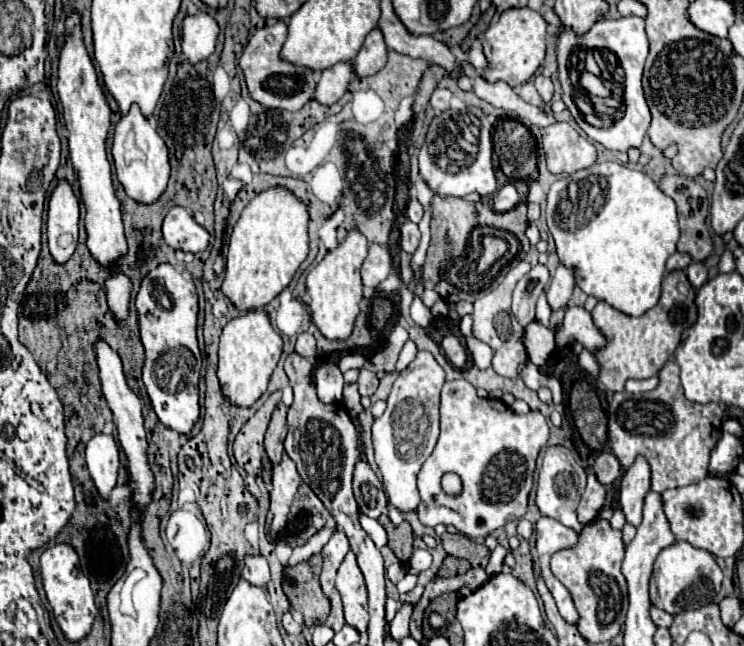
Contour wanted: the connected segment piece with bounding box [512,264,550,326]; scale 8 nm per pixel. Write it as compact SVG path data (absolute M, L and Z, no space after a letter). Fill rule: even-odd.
M536 264L514 288L514 296L512 296L512 316L522 324L530 324L534 320L534 308L536 308L536 300L538 296L544 292L544 288L548 286L550 274L548 268L542 264Z

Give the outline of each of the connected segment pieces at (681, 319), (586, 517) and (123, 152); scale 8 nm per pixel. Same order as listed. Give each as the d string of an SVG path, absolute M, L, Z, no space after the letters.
M682 270L668 272L662 282L662 296L656 304L656 308L648 310L640 318L626 316L618 310L614 310L606 302L598 302L592 310L592 320L596 328L606 336L604 348L598 348L594 352L594 358L600 366L598 382L612 392L622 392L626 380L644 380L650 376L656 376L662 366L672 358L674 350L678 348L684 330L694 326L694 320L698 316L698 308L694 304L694 288L688 282L686 274Z
M588 474L588 484L586 484L586 490L584 490L580 506L578 506L578 522L590 524L598 516L600 508L604 506L604 498L606 498L604 486L598 482L598 478L594 474Z
M138 104L130 108L126 116L122 116L116 124L114 132L114 144L112 144L112 156L114 156L114 168L118 182L124 186L126 194L136 202L156 202L158 196L166 190L168 176L170 176L170 164L168 164L168 148L158 134L158 130L148 122L146 116L142 116Z

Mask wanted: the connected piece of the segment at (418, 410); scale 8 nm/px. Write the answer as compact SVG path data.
M418 352L416 358L408 364L408 368L398 374L398 378L392 386L392 392L388 396L386 412L378 420L374 420L374 424L372 424L372 444L374 444L374 452L376 452L376 464L382 472L382 482L384 482L384 490L388 494L388 500L398 510L416 510L416 506L420 502L420 496L418 496L418 490L416 490L416 474L436 446L438 402L440 402L442 384L444 384L442 366L434 360L434 356L430 352Z

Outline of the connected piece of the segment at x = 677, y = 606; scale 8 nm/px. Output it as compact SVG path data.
M676 540L674 544L666 546L654 562L649 583L650 600L653 605L666 610L668 614L696 610L700 606L714 602L714 598L720 592L720 582L722 570L710 552L696 548L688 542Z

